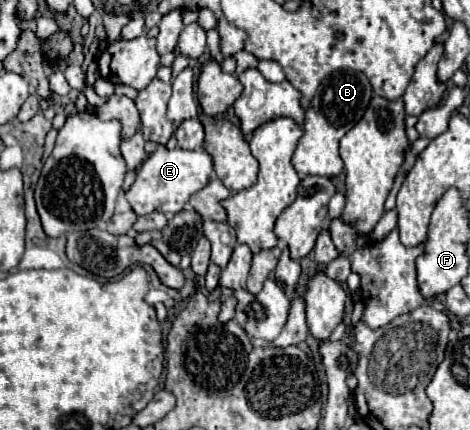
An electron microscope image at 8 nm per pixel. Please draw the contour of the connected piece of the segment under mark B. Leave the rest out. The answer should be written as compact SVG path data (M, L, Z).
M341 69L321 81L315 97L309 103L309 109L305 109L303 135L293 155L293 167L299 175L335 177L343 171L343 161L339 157L339 139L361 119L371 95L373 89L367 77L359 71Z

